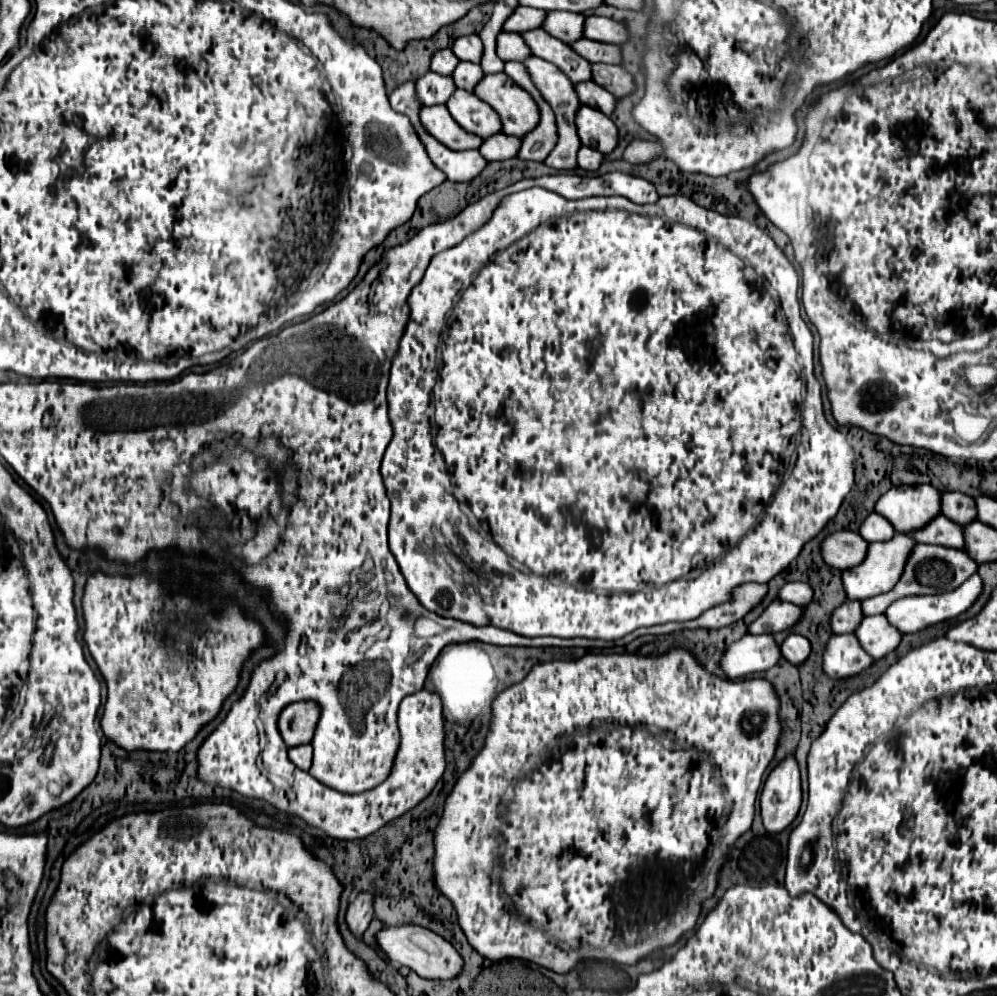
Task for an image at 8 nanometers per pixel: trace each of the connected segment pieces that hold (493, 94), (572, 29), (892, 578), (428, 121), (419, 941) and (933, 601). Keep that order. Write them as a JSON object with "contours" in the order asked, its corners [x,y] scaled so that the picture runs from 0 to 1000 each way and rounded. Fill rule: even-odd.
{"contours":[[[[505,72],[486,74],[474,94],[501,114],[505,135],[523,139],[529,131],[537,129],[537,122],[541,122],[537,100],[527,90],[521,90],[521,86],[517,86],[517,82],[513,82]]],[[[549,12],[543,28],[565,40],[567,44],[577,42],[581,36],[585,36],[585,14],[577,14],[577,12]]],[[[898,536],[894,542],[888,542],[888,544],[874,544],[870,550],[868,562],[864,566],[844,574],[844,582],[846,582],[846,590],[850,594],[850,600],[866,602],[866,600],[890,594],[902,582],[906,564],[910,562],[910,552],[914,552],[916,546],[918,544],[914,544],[914,540],[906,540],[906,536]]],[[[446,104],[424,106],[420,112],[420,118],[422,118],[422,124],[426,127],[426,131],[452,151],[472,151],[472,149],[480,149],[480,143],[484,143],[480,137],[466,133],[452,118]]],[[[404,928],[404,930],[386,930],[378,936],[378,948],[380,952],[388,958],[388,962],[396,968],[396,970],[408,970],[414,976],[418,976],[424,982],[440,982],[440,984],[450,984],[456,982],[462,972],[464,972],[464,964],[460,960],[460,956],[440,938],[422,932],[422,930],[414,930],[414,928]]],[[[976,576],[962,590],[958,590],[954,594],[946,594],[940,598],[908,598],[908,600],[902,600],[888,612],[888,618],[894,624],[894,629],[898,629],[902,635],[906,635],[906,637],[908,635],[920,635],[928,629],[934,629],[934,627],[962,618],[980,602],[982,596],[984,596],[984,580],[982,580],[982,576]]]]}

